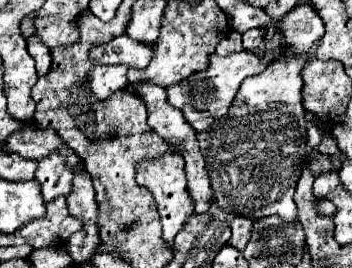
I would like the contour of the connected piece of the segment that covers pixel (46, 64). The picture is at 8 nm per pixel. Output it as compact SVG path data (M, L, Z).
M32 36L32 38L26 40L26 46L28 46L30 56L32 56L34 62L36 62L36 70L38 70L38 74L44 76L44 74L50 70L50 50L48 50L46 46L42 46L40 42L42 42L40 38Z

